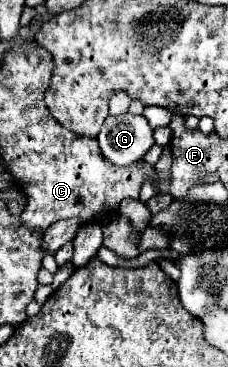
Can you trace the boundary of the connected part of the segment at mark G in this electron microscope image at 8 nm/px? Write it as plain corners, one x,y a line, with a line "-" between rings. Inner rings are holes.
108,115
98,135
102,155
118,165
126,167
140,161
154,145
154,129
144,115

